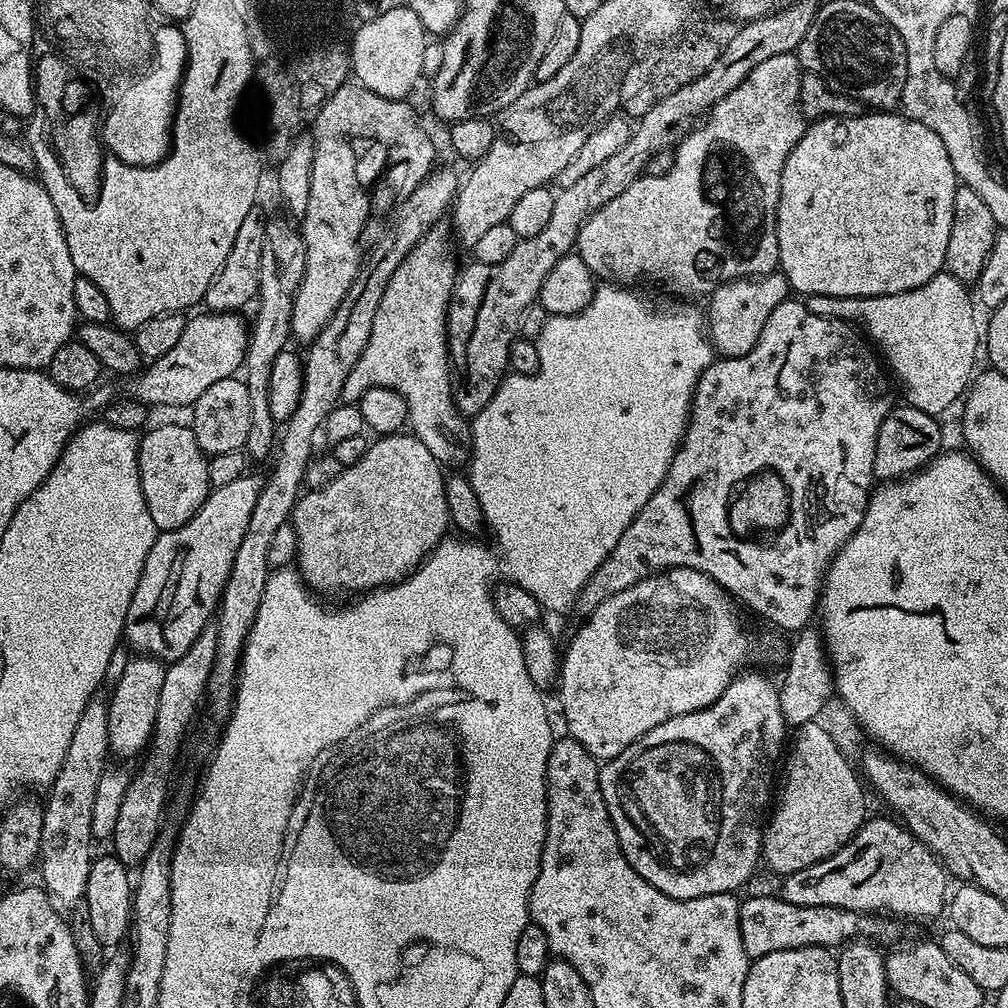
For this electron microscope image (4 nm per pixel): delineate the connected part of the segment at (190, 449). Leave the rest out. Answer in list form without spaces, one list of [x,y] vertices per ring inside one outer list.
[[[160,424],[139,437],[140,453],[138,470],[140,471],[142,494],[146,507],[154,520],[154,526],[160,532],[169,532],[180,528],[206,502],[210,491],[208,480],[209,457],[198,446],[191,427],[184,424]]]

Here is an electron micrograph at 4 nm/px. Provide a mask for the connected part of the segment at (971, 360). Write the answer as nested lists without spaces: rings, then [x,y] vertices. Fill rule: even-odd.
[[[941,274],[914,290],[898,294],[817,296],[814,310],[819,316],[859,325],[886,364],[888,359],[891,375],[900,379],[904,387],[903,399],[913,408],[939,417],[940,412],[946,411],[956,399],[957,403],[965,395],[977,367],[976,351],[982,348],[981,333],[980,336],[976,333],[973,297],[970,292],[968,297],[968,292],[969,289],[958,278]]]

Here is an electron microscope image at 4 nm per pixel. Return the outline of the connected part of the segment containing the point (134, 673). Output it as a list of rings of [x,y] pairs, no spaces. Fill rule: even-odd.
[[[140,654],[129,661],[122,678],[111,689],[112,700],[107,701],[108,751],[113,757],[139,757],[148,747],[157,717],[164,672],[165,665],[161,661],[147,654]]]

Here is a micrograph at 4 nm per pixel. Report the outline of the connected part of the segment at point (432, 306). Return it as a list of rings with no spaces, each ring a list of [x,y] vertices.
[[[439,222],[433,225],[413,246],[410,254],[402,258],[398,270],[394,270],[394,278],[390,278],[386,294],[382,294],[382,302],[378,302],[378,310],[374,313],[374,326],[370,326],[366,350],[362,350],[362,358],[354,362],[354,370],[350,370],[350,378],[346,378],[346,386],[342,386],[340,398],[343,403],[356,404],[362,394],[366,394],[366,390],[394,389],[402,394],[402,398],[406,398],[411,435],[418,437],[442,466],[456,470],[459,469],[456,468],[459,464],[469,463],[472,454],[472,429],[469,421],[456,409],[454,372],[448,355],[448,305],[452,303],[452,292],[456,288],[458,267],[456,268],[456,252],[452,249],[454,236],[449,225],[447,228],[444,224]]]

